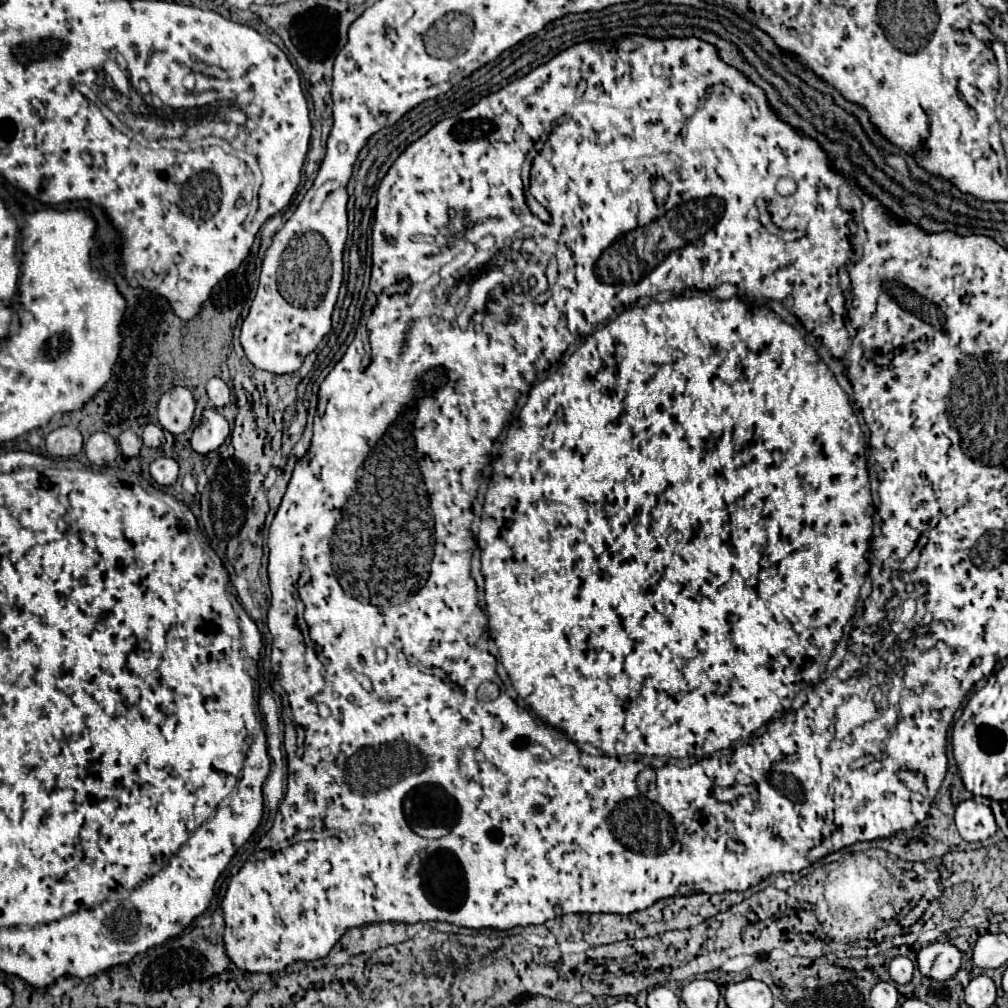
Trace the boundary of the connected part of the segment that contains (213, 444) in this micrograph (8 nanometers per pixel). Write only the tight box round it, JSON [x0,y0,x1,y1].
[190,408,230,454]

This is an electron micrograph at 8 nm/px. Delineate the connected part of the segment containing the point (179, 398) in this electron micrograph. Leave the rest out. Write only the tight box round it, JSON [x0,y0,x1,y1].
[158,386,194,434]

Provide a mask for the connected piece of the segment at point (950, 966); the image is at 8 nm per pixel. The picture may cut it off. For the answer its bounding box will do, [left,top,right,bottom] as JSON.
[918,942,962,982]

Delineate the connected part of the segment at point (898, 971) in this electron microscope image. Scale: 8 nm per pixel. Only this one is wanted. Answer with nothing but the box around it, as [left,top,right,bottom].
[890,956,914,984]

